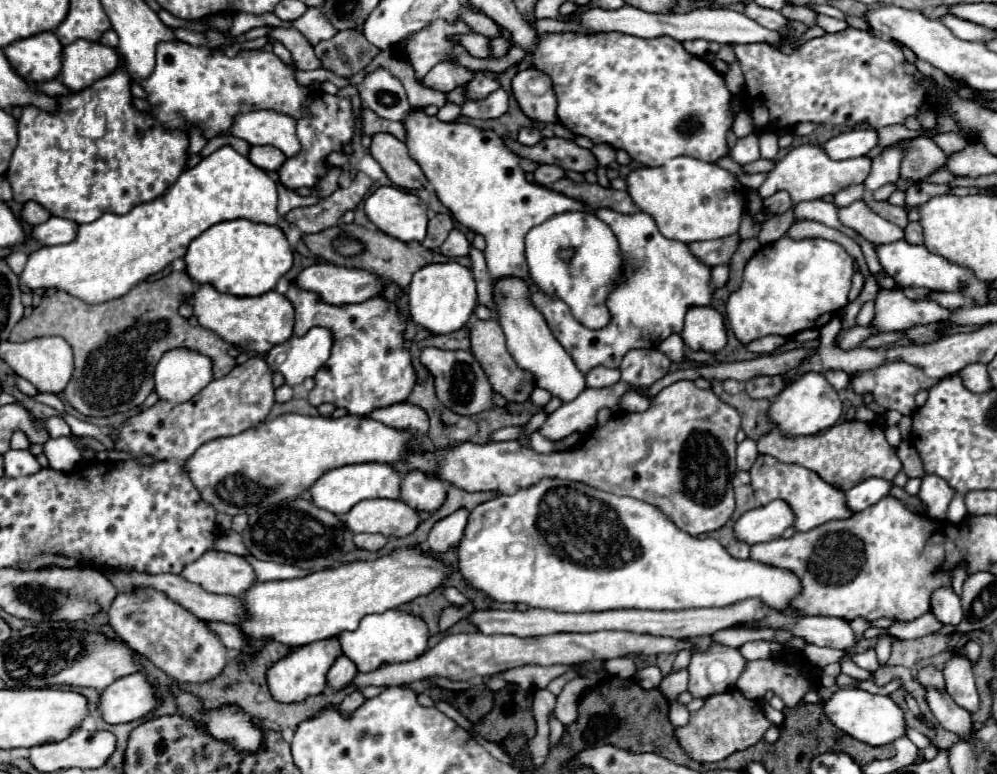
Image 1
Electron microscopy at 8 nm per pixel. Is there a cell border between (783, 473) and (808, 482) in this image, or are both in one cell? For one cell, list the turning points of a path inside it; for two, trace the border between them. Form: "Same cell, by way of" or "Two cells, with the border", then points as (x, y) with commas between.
Same cell, by way of (796, 479)

